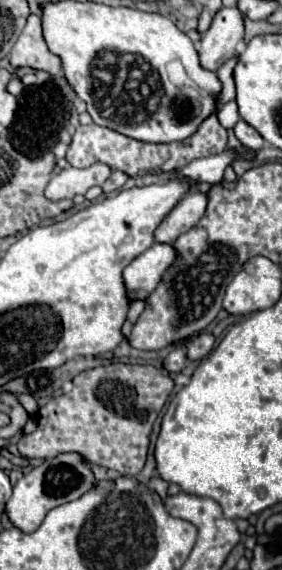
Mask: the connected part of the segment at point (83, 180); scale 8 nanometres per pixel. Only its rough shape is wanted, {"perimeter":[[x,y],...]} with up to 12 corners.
{"perimeter":[[104,163],[66,167],[50,179],[50,201],[84,195],[102,185],[112,169]]}

